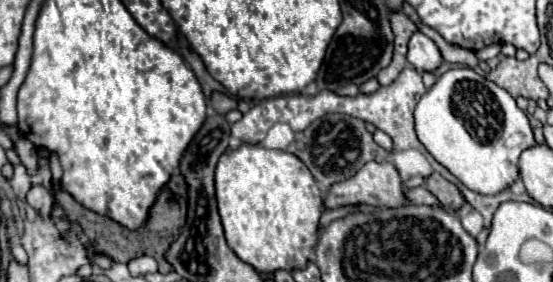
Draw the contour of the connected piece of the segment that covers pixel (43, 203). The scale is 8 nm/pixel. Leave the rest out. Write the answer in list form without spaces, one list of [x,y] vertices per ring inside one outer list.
[[[32,187],[28,193],[28,203],[34,207],[34,211],[42,217],[42,219],[50,219],[54,201],[52,195],[44,189],[44,187]]]

